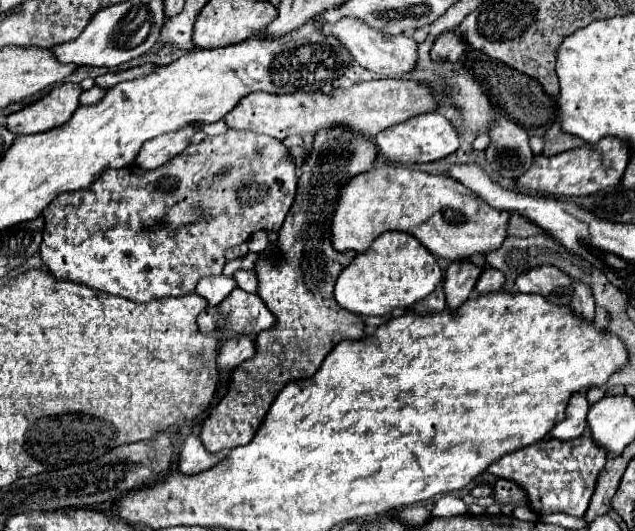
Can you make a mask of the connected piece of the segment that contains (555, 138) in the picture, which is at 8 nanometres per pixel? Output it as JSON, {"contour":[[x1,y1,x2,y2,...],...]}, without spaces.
{"contour":[[552,124,552,126,546,130,544,142,546,142,546,146,544,146,544,154,546,154,546,156,554,156,554,154,566,152,566,150,572,150,572,148,578,148,578,146,584,144,582,138,560,132,560,126,558,126,558,124]]}

